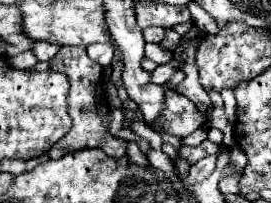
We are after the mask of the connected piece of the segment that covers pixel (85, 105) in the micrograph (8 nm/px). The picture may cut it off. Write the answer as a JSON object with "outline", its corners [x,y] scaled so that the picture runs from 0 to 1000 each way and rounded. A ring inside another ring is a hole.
{"outline":[[[255,222],[232,232],[218,251],[218,271],[196,281],[188,340],[247,360],[247,389],[262,409],[247,507],[255,507],[255,567],[269,586],[269,626],[218,704],[203,704],[203,724],[188,724],[181,773],[210,783],[210,773],[232,773],[255,744],[292,744],[292,734],[314,734],[314,724],[373,724],[417,783],[439,783],[439,764],[461,764],[469,695],[439,685],[439,675],[417,675],[402,655],[402,557],[410,557],[410,537],[395,517],[387,429],[373,419],[365,369],[358,369],[358,340],[373,340],[373,330],[321,281],[314,232],[255,232]]]}

